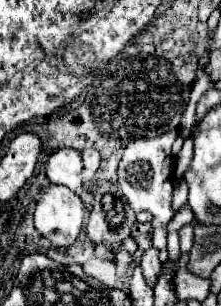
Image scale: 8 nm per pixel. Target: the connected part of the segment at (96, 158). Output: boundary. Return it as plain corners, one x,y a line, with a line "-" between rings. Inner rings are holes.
84,149
82,159
84,159
84,169
88,173
96,173
96,169
100,167
100,153
96,149

